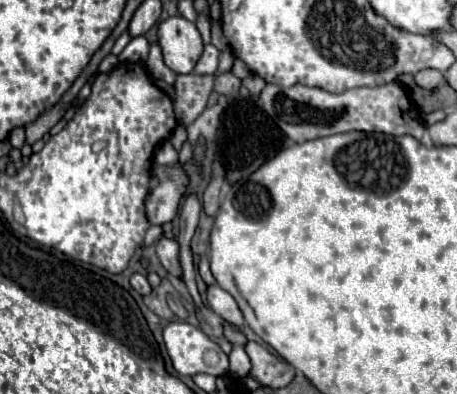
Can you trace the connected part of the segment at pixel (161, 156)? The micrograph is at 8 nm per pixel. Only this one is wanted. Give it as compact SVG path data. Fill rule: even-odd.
M165 141L157 147L155 161L159 165L175 165L177 163L177 149L171 145L171 141Z

